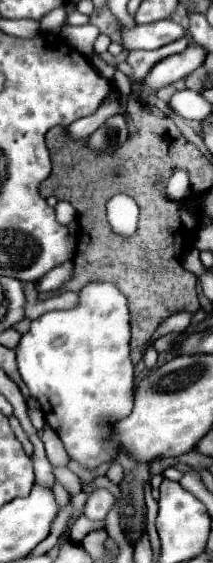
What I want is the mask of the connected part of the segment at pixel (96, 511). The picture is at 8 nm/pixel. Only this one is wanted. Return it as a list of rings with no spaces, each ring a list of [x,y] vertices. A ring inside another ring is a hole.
[[[92,489],[88,493],[88,497],[86,497],[84,515],[88,519],[92,519],[92,521],[102,521],[112,505],[114,505],[114,497],[112,497],[110,491],[106,491],[106,489]]]

